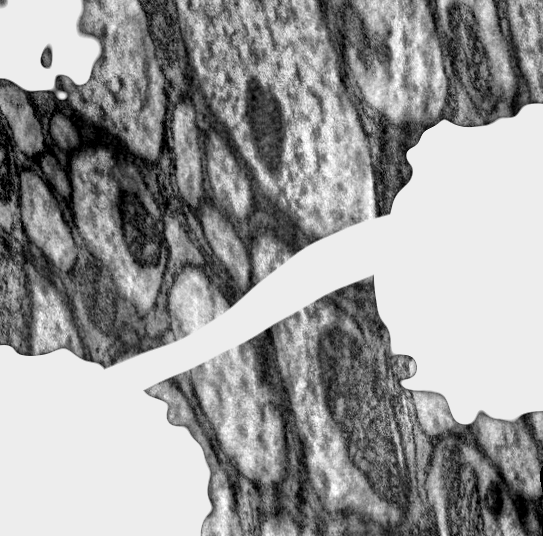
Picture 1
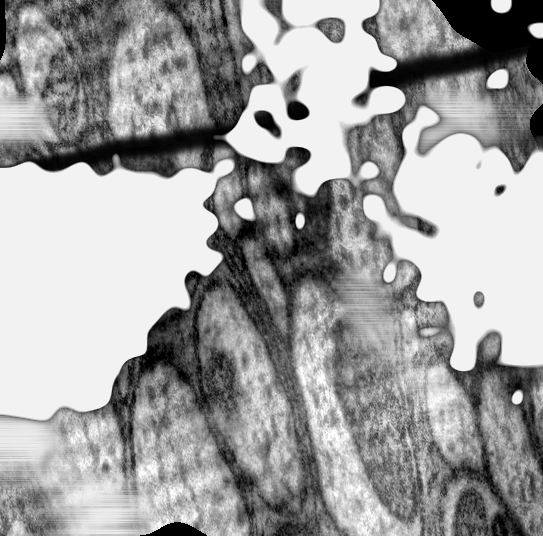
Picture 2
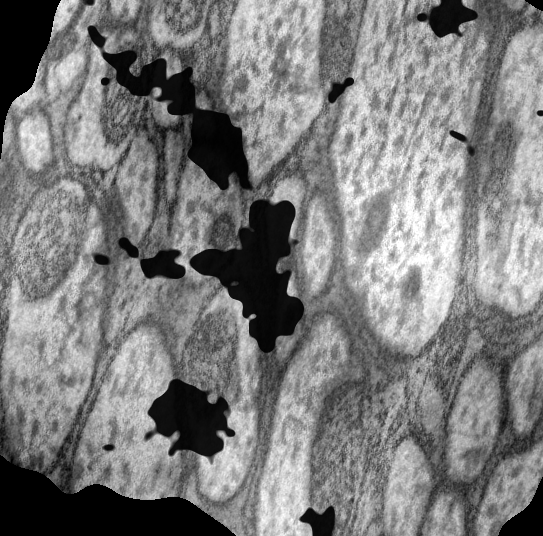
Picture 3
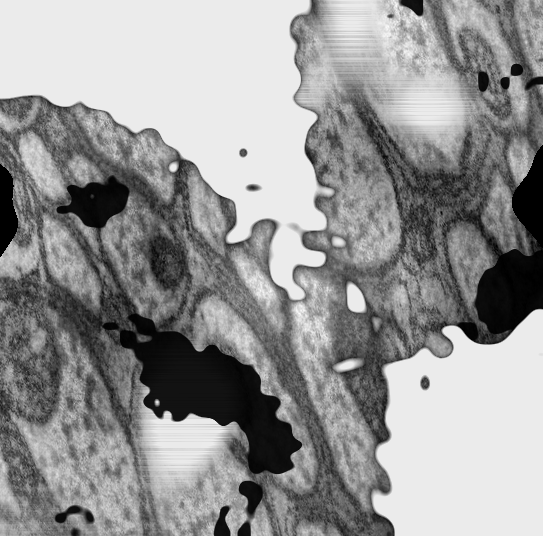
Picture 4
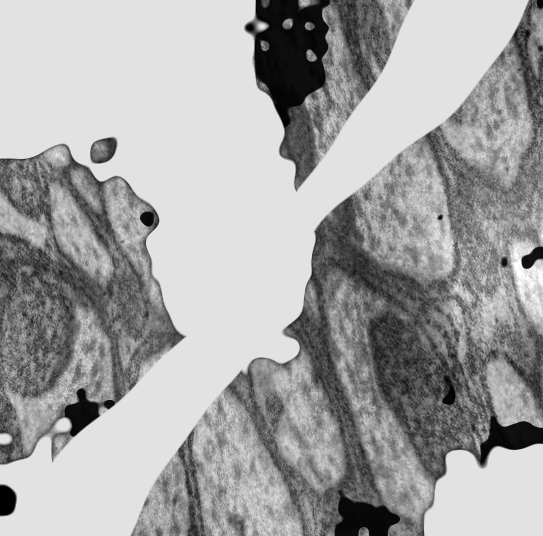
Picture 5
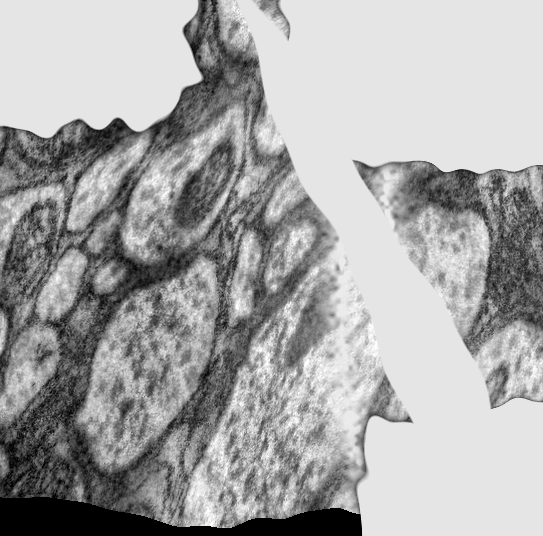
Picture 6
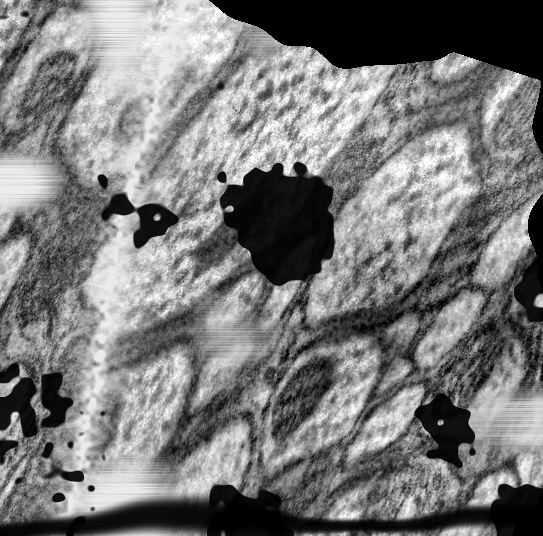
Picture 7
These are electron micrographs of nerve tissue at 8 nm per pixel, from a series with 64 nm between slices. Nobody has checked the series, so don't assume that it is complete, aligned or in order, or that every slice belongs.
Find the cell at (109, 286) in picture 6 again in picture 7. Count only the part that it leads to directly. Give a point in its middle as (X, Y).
(401, 331)

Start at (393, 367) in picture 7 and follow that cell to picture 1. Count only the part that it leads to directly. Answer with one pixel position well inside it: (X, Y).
(55, 174)

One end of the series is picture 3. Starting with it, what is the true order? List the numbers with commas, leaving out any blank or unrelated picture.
3, 4, 2, 5, 1, 6, 7

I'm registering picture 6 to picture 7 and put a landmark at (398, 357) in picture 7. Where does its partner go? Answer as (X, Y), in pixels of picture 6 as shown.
(103, 255)

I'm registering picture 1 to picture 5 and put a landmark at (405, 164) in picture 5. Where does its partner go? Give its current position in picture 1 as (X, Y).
(331, 132)

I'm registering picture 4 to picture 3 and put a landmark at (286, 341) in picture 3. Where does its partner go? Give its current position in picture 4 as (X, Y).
(278, 323)

